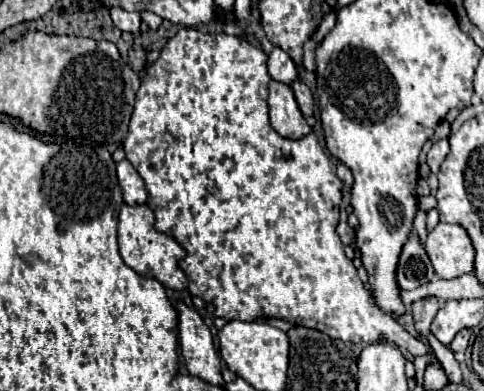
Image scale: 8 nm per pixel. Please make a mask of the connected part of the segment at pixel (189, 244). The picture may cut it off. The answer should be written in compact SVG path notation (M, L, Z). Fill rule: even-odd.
M178 30L176 36L172 36L166 46L160 52L160 58L148 68L148 74L142 78L142 86L136 94L134 112L130 118L128 134L124 140L124 152L126 158L132 162L132 166L138 170L142 180L146 182L148 192L148 206L156 214L156 230L172 236L184 250L186 256L182 262L178 262L180 270L188 278L188 290L194 296L200 296L204 302L214 304L214 314L222 316L226 320L242 320L252 322L256 318L282 318L286 322L292 322L296 326L316 328L330 338L338 338L342 342L388 342L398 348L408 350L412 356L424 356L432 352L430 344L410 336L390 314L384 314L372 300L370 290L364 288L362 280L356 274L356 268L352 260L344 256L344 248L340 242L340 236L336 234L336 226L340 220L340 200L342 200L342 186L344 182L336 176L336 164L334 160L324 152L318 138L314 134L304 136L302 140L288 140L282 138L268 120L268 82L270 74L266 68L266 52L252 46L246 40L240 40L236 36L225 33L208 33L200 30Z

